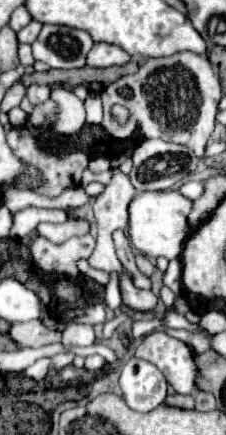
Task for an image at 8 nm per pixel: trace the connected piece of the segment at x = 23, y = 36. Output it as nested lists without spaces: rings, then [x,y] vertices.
[[[31,22],[29,26],[25,26],[19,34],[17,34],[17,38],[19,38],[19,42],[27,42],[27,44],[33,44],[35,40],[37,40],[37,36],[39,36],[39,32],[41,32],[41,28],[43,28],[43,24],[41,22]]]

